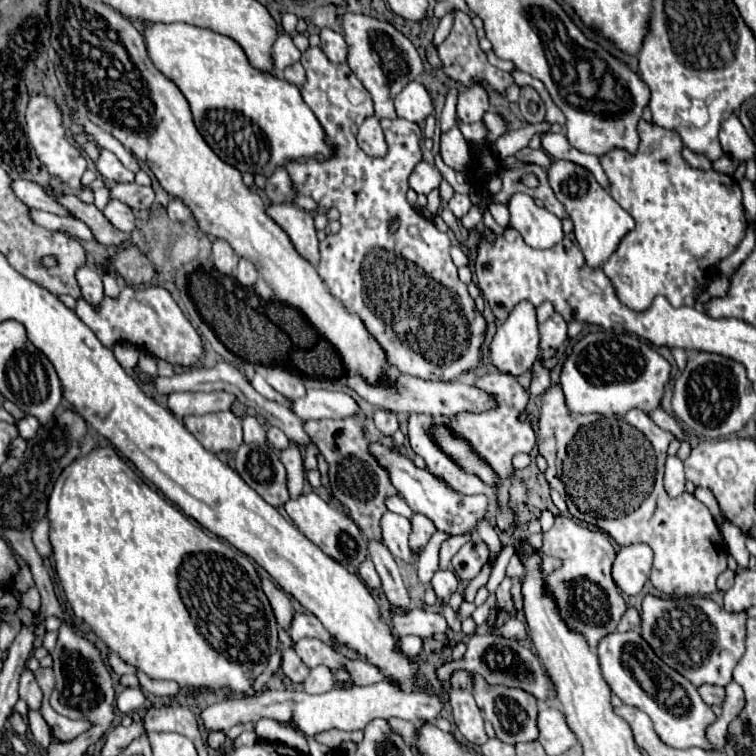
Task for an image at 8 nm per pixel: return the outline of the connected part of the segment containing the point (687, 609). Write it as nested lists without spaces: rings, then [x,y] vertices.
[[[643,597],[641,637],[649,643],[655,655],[689,679],[695,687],[721,685],[727,687],[733,679],[733,669],[745,655],[745,619],[747,613],[729,613],[709,597]]]

